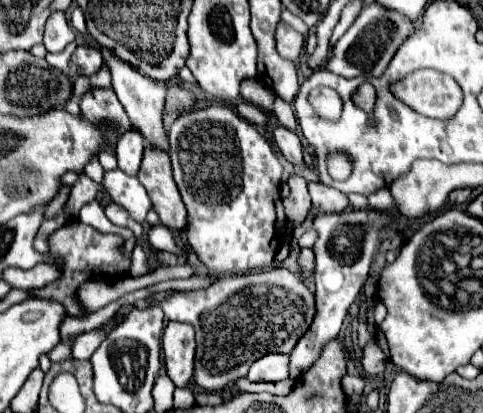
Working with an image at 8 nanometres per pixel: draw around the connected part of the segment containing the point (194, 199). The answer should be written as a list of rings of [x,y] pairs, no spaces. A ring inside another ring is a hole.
[[[215,104],[215,106],[209,106],[205,110],[193,110],[189,112],[187,116],[179,116],[171,130],[169,130],[169,142],[171,142],[171,148],[169,148],[169,156],[171,156],[171,164],[173,164],[173,178],[175,178],[175,184],[181,192],[181,198],[187,206],[187,244],[189,248],[197,254],[197,258],[207,266],[207,270],[211,272],[231,272],[231,274],[241,274],[241,272],[247,272],[247,270],[253,270],[253,268],[259,268],[259,266],[269,266],[275,258],[275,252],[279,250],[279,246],[283,244],[283,238],[285,238],[285,230],[287,230],[287,218],[285,218],[285,212],[283,212],[283,204],[281,204],[281,174],[283,174],[283,168],[277,160],[277,154],[273,152],[271,144],[255,130],[253,124],[249,124],[247,120],[239,118],[235,114],[233,108],[225,106],[225,104]]]

